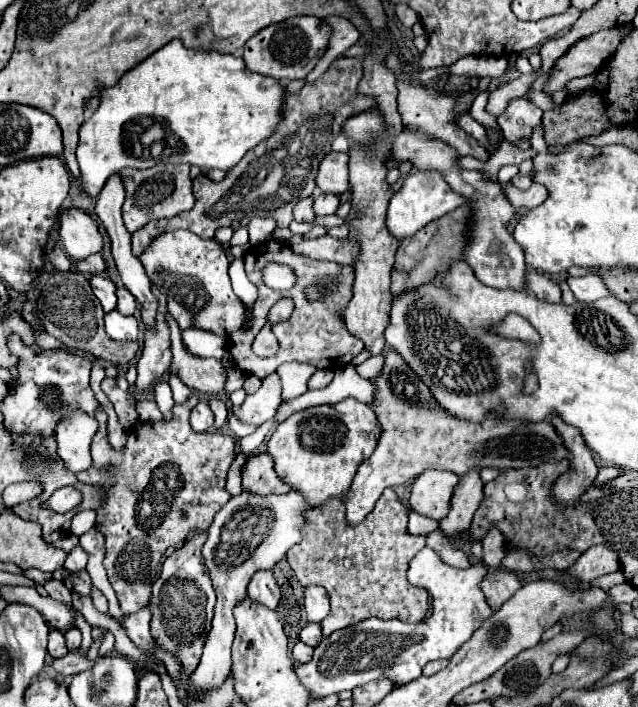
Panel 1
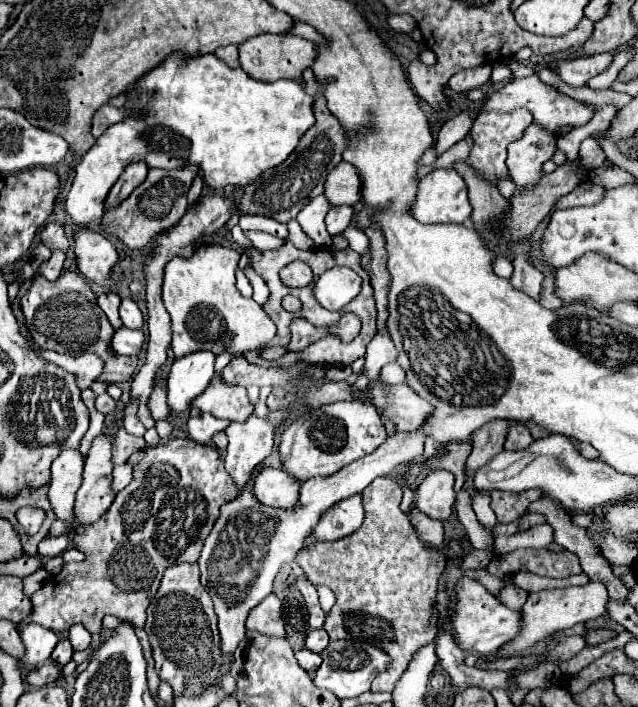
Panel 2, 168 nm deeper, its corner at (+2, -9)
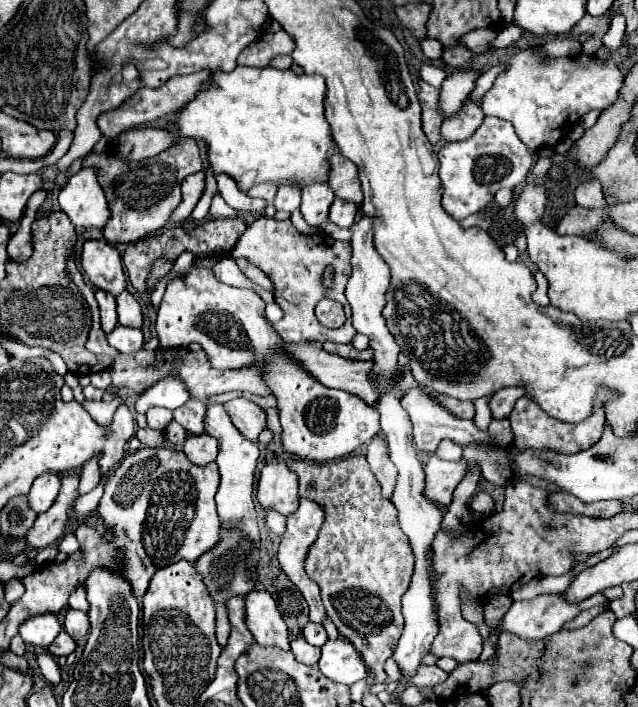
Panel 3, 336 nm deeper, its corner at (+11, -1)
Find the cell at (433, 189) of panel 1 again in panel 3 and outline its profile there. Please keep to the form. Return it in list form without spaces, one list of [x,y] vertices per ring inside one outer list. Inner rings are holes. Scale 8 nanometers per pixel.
[[[486,117],[480,129],[466,141],[446,143],[440,153],[440,179],[444,183],[444,209],[456,221],[482,211],[488,203],[492,203],[494,193],[502,187],[516,189],[526,185],[528,171],[534,165],[532,153],[528,147],[518,139],[512,123]]]

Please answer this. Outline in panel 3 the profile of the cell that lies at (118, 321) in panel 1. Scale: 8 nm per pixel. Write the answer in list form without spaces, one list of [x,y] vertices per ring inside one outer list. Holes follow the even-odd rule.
[[[116,327],[110,335],[108,335],[108,343],[118,349],[120,353],[136,353],[144,347],[144,337],[140,329],[134,327]]]

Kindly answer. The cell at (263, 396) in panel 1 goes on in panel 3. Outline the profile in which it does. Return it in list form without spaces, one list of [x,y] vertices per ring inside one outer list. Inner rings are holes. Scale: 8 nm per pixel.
[[[192,399],[192,401],[184,403],[182,407],[174,409],[174,421],[180,423],[188,433],[200,435],[200,433],[204,433],[204,425],[202,425],[204,411],[206,411],[206,405],[202,401]]]

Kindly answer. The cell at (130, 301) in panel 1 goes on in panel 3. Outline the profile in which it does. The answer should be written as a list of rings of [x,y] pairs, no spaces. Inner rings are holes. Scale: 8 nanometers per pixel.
[[[122,291],[122,295],[116,297],[118,303],[118,323],[124,327],[142,327],[142,309],[140,303],[128,293]]]

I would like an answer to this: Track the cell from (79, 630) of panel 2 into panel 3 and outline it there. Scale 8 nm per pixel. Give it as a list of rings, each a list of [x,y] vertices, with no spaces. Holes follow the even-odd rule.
[[[68,609],[66,619],[64,619],[64,629],[68,631],[68,635],[72,635],[72,639],[82,641],[88,635],[90,623],[88,623],[88,615],[84,611],[76,611],[76,609]]]

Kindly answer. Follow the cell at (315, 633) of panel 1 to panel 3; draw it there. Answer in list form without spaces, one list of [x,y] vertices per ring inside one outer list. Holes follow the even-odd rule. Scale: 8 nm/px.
[[[310,621],[310,623],[306,623],[306,627],[304,627],[304,639],[306,639],[308,643],[316,645],[316,647],[322,647],[322,645],[328,641],[328,633],[326,633],[326,629],[324,629],[322,625]]]

